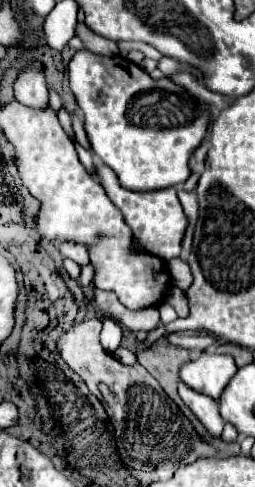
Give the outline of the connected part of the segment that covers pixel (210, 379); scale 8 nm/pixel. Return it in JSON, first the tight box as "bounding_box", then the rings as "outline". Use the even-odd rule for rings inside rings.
{"bounding_box":[181,352,237,400],"outline":[[[203,352],[199,358],[187,362],[181,368],[181,380],[193,390],[211,396],[213,400],[219,400],[223,388],[227,386],[235,372],[237,366],[233,356]]]}

